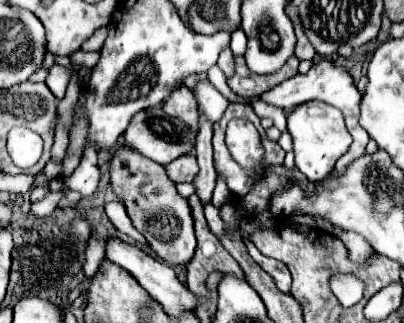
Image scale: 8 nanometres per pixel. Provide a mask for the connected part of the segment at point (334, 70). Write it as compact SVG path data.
M320 61L316 65L312 65L312 69L306 73L306 75L294 75L290 77L288 81L282 81L280 85L276 85L274 89L266 91L260 95L260 101L268 103L268 105L274 105L274 107L280 107L284 111L292 111L294 107L306 103L306 101L312 101L312 99L320 99L332 107L338 107L342 113L344 113L344 119L346 119L346 127L350 131L350 135L354 137L348 153L344 154L335 164L335 169L338 172L344 172L346 167L352 163L352 161L358 159L364 151L366 151L366 145L370 141L366 129L360 127L358 119L360 119L360 93L350 77L350 73L344 69L344 67L336 67L332 61Z

